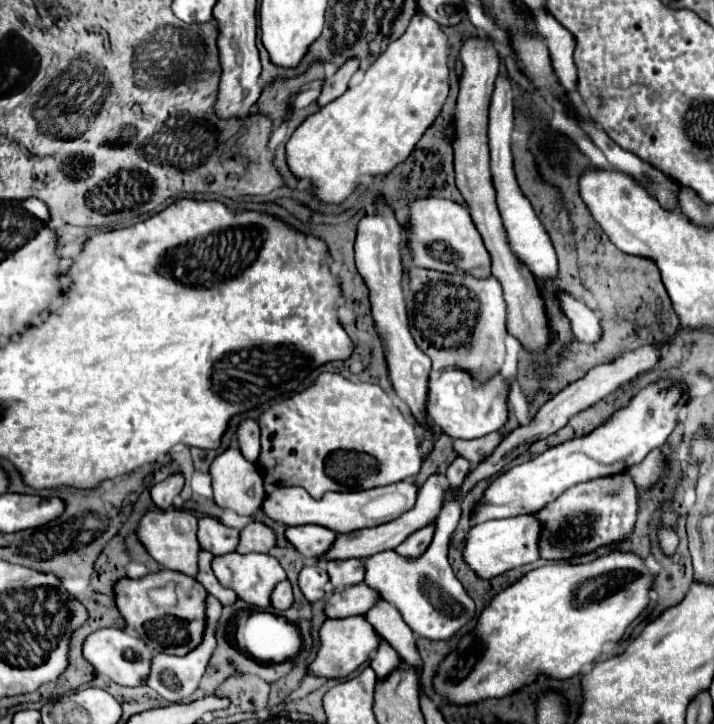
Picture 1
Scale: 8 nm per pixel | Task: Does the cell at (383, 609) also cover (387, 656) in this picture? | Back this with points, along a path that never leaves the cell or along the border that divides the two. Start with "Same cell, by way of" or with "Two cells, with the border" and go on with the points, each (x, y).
Two cells, with the border (383, 641), (388, 642), (398, 652), (401, 661)

